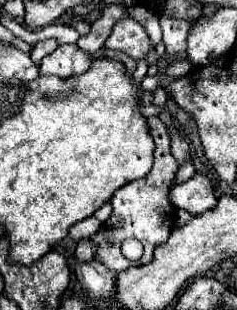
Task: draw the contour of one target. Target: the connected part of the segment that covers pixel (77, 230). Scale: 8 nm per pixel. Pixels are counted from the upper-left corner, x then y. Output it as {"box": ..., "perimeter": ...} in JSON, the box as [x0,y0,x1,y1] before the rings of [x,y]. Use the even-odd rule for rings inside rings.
{"box":[69,216,101,240],"perimeter":[[[91,216],[91,218],[87,218],[87,220],[81,220],[81,222],[73,224],[71,230],[69,230],[69,236],[71,236],[73,240],[89,238],[89,236],[93,236],[93,234],[99,230],[99,226],[101,226],[101,222],[99,222],[95,216]]]}

